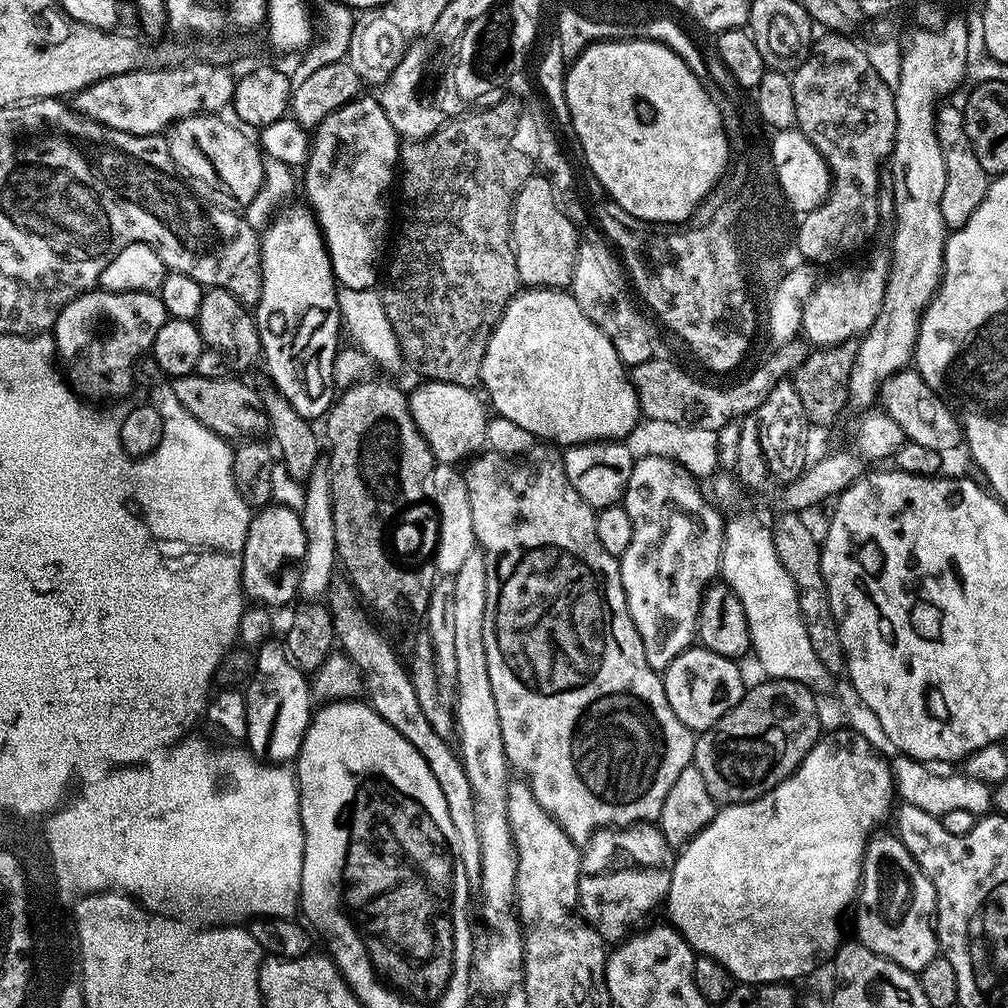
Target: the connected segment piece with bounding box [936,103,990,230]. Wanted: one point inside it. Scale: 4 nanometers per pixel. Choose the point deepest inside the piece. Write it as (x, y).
(966, 183)

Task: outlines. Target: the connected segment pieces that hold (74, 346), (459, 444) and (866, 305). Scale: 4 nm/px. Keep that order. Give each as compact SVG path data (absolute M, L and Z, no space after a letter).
M93 290L75 296L61 308L54 329L56 354L66 369L66 379L72 391L88 402L116 400L119 396L126 395L132 388L132 367L135 366L136 359L151 349L158 330L162 330L162 326L169 319L166 306L162 306L159 295L154 292Z
M423 381L409 393L408 405L412 420L426 438L433 459L437 463L458 464L466 456L479 453L487 443L486 432L489 422L481 400L473 389L454 386L453 383Z
M887 251L872 252L861 264L840 268L833 276L817 283L802 309L804 316L803 339L812 346L847 344L864 335L874 318L882 310L882 298L886 298L886 282L890 256Z

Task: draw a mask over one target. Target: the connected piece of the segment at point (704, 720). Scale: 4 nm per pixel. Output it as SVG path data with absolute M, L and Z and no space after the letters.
M703 646L687 648L668 668L663 669L662 679L666 690L666 702L670 702L670 710L678 714L678 718L693 733L705 732L722 714L726 714L744 697L746 683L735 659L722 654L714 654Z

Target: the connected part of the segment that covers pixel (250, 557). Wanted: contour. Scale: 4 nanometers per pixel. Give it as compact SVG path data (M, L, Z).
M273 502L259 509L248 523L246 546L242 554L242 582L249 601L277 610L297 598L300 592L301 569L298 565L306 554L306 536L303 534L300 513L294 507Z

